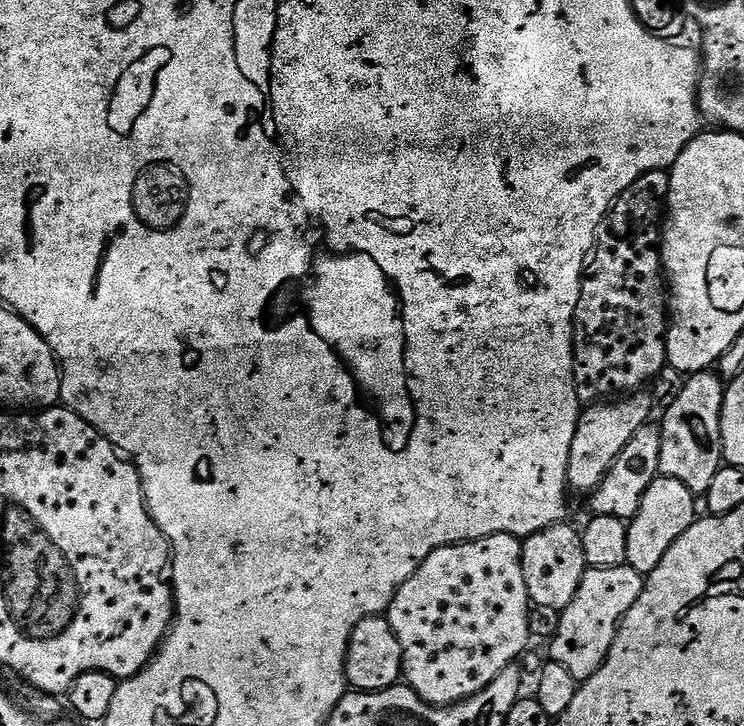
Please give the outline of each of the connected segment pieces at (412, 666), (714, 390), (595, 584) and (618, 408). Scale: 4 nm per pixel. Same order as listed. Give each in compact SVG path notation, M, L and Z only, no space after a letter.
M490 534L490 538L471 540L465 544L455 544L434 550L406 582L394 594L394 602L390 602L386 613L386 619L390 622L390 630L394 630L394 638L398 638L398 646L402 646L402 673L403 683L417 692L427 704L433 704L435 708L447 708L449 704L459 704L462 700L468 700L474 694L486 690L498 674L502 674L508 668L517 663L516 659L528 648L528 635L532 632L532 616L528 613L530 601L526 590L526 574L522 574L522 550L524 549L521 537L510 534Z
M715 371L697 372L689 375L680 388L680 393L672 400L672 405L664 412L664 421L658 427L662 438L660 455L660 475L669 476L694 494L706 494L714 474L722 467L722 430L720 415L724 405L726 384Z
M628 564L614 566L610 570L588 567L578 586L578 594L574 594L574 602L570 602L570 606L566 606L564 611L559 613L556 637L552 640L551 663L574 674L577 682L590 679L602 666L602 662L606 662L622 618L626 618L630 606L638 602L644 582L642 573Z
M632 394L627 398L617 399L615 402L601 402L585 407L580 414L580 421L574 434L574 442L570 442L570 462L568 463L568 486L573 493L585 492L591 494L606 478L606 474L614 466L618 454L626 450L630 438L646 423L649 423L652 412L652 400L645 394Z

